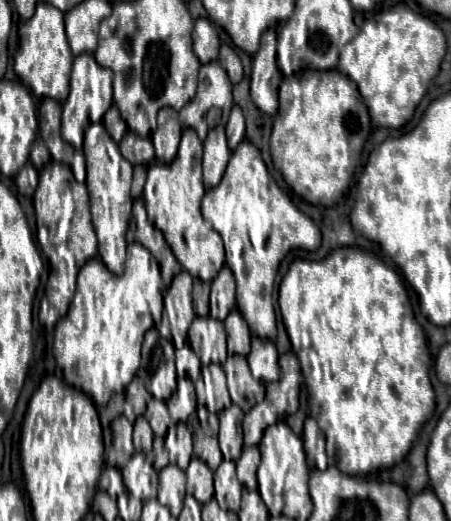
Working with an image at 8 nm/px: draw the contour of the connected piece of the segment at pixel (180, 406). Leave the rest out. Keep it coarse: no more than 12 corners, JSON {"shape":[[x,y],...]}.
{"shape":[[180,382],[168,400],[172,422],[196,410],[194,384]]}

